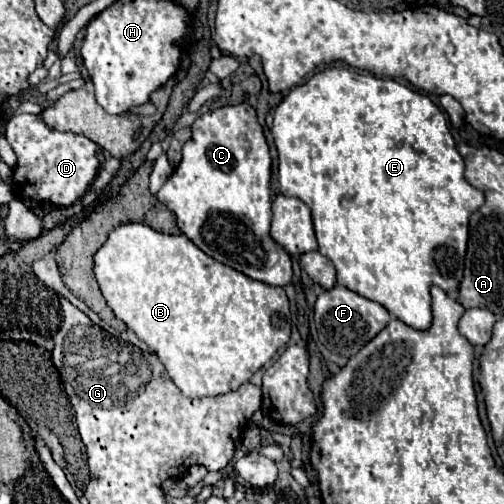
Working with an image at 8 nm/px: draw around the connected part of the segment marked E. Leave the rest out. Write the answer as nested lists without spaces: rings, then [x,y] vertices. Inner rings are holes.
[[[327,69],[323,73],[313,75],[303,85],[297,85],[289,91],[289,95],[279,103],[275,109],[275,121],[271,127],[277,151],[279,151],[279,191],[287,197],[297,197],[313,209],[313,225],[317,233],[319,253],[331,259],[337,271],[337,283],[383,305],[393,317],[401,319],[405,325],[413,329],[429,329],[431,327],[431,285],[441,287],[447,295],[457,293],[461,279],[463,279],[463,265],[465,265],[465,251],[469,239],[469,217],[485,203],[483,191],[469,185],[463,177],[463,157],[459,155],[448,120],[441,113],[441,109],[425,95],[417,90],[409,89],[393,79],[377,79],[371,75],[359,75],[357,71],[347,69]]]

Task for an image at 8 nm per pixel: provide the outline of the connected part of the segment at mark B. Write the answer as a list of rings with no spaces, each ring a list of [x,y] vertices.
[[[131,225],[115,227],[103,247],[93,255],[99,289],[115,317],[157,353],[171,381],[185,397],[215,397],[235,391],[281,349],[291,335],[289,301],[283,287],[255,281],[205,255],[185,235],[165,235],[149,227],[141,229],[141,241],[133,241]]]

